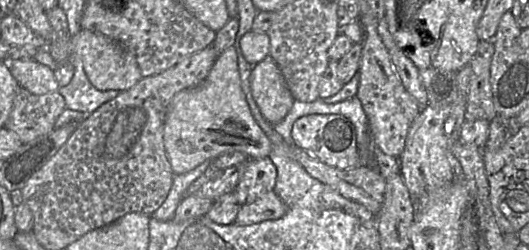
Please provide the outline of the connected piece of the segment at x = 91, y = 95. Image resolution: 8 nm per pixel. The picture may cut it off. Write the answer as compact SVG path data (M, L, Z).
M70 53L68 63L74 67L71 81L58 89L64 97L66 109L90 115L101 105L115 98L120 91L96 89L88 80L79 56Z

